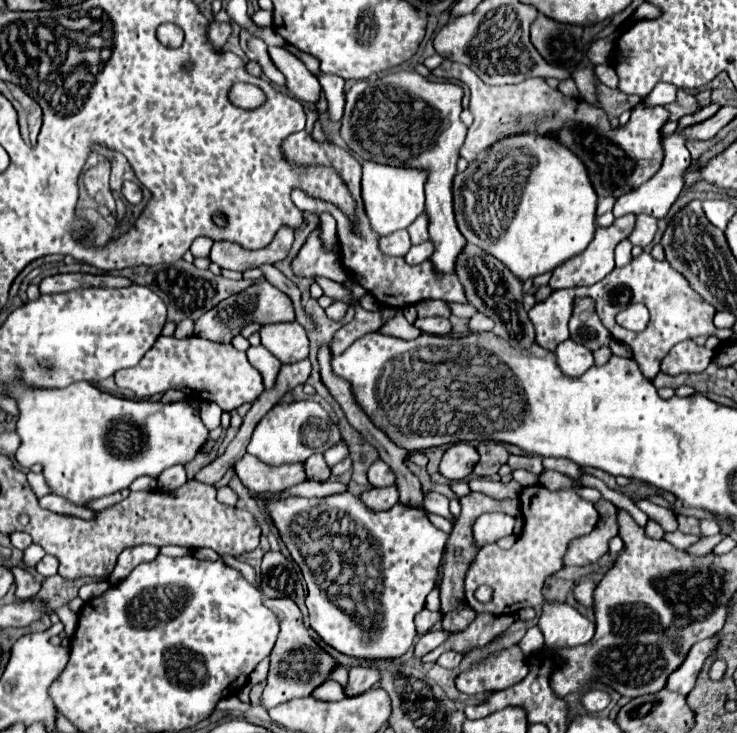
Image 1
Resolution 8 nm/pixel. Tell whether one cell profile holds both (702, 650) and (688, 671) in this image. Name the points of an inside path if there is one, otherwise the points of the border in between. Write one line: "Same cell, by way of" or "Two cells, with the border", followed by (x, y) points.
Same cell, by way of (693, 658)

